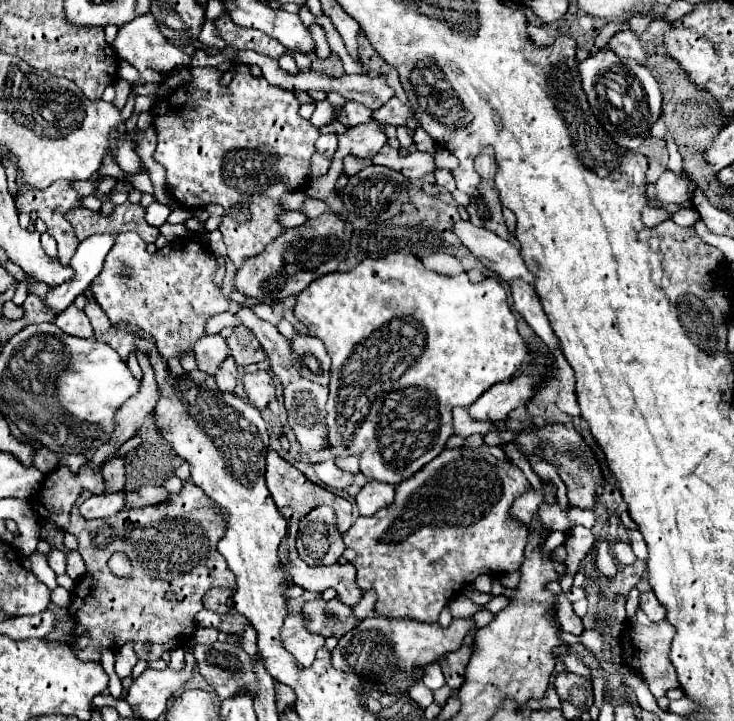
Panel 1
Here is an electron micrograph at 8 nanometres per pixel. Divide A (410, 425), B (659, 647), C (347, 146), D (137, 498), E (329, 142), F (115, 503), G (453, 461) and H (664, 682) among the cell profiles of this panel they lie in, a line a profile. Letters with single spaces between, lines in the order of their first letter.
A
B H
C
D
E
F
G

